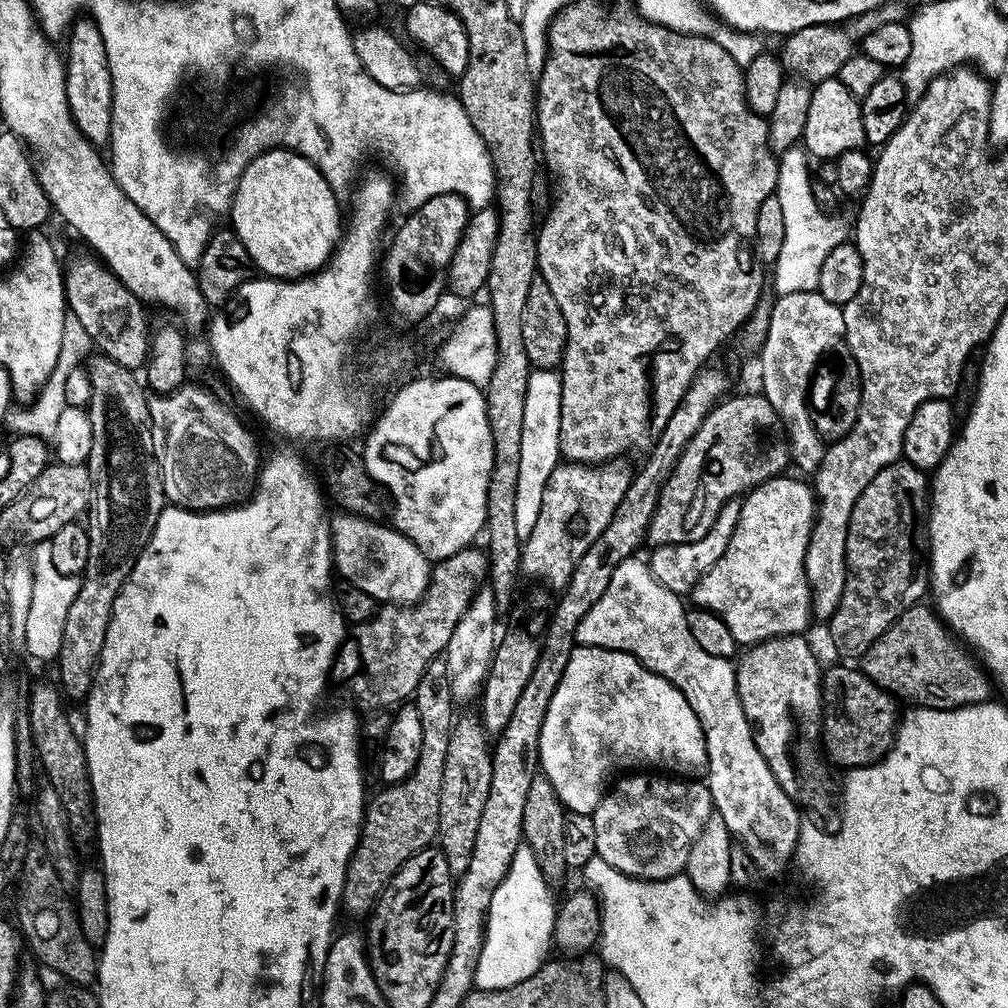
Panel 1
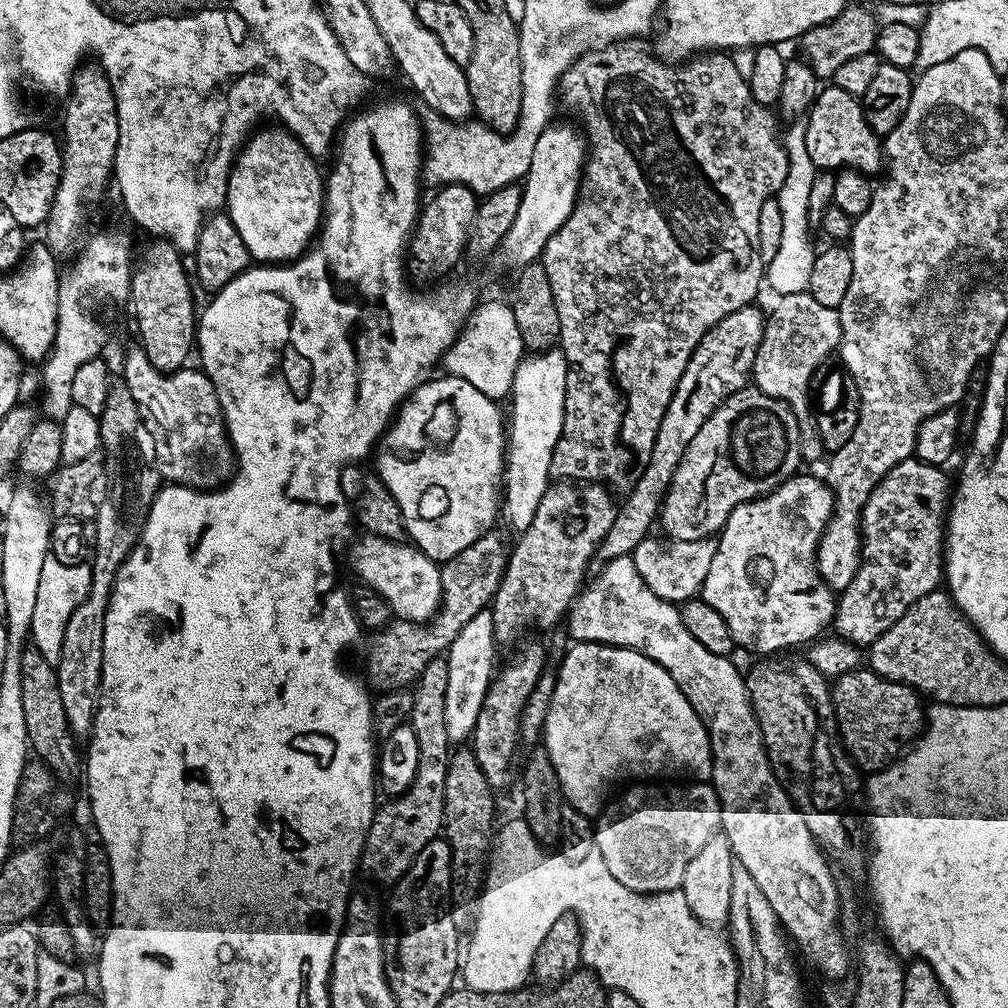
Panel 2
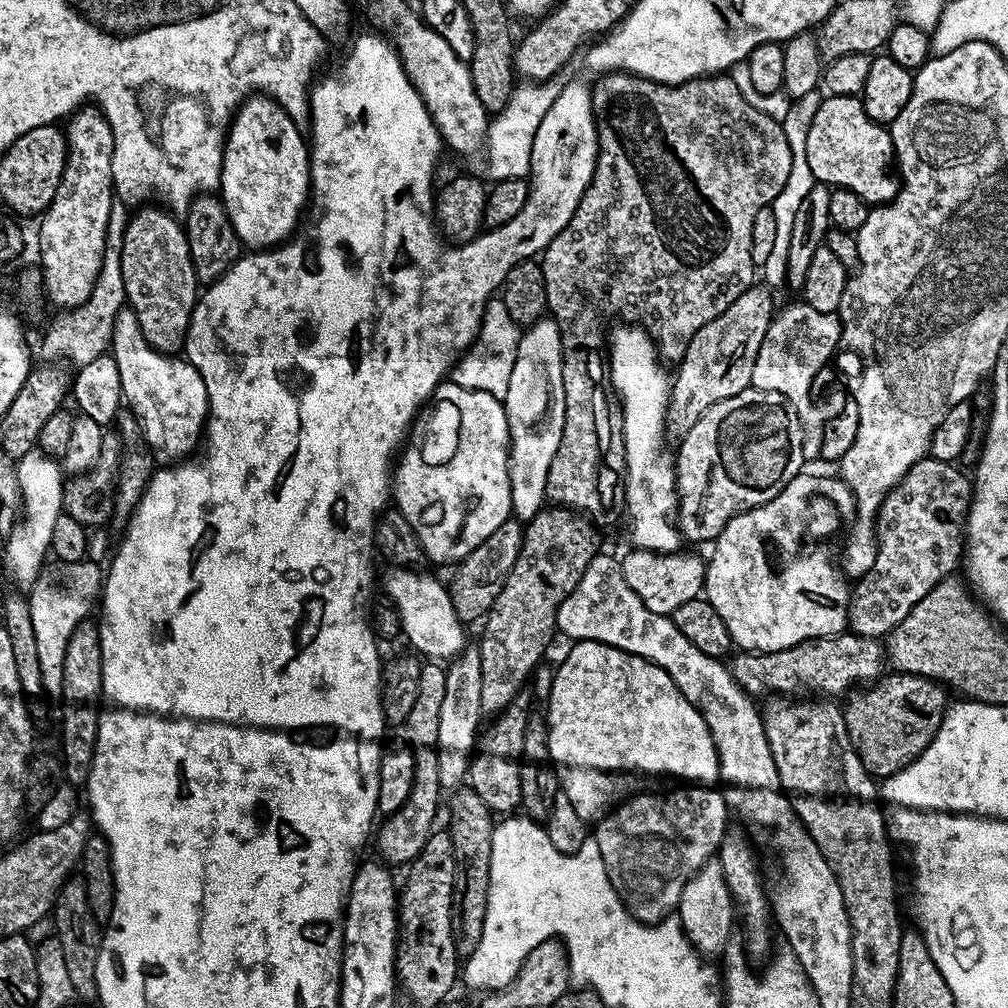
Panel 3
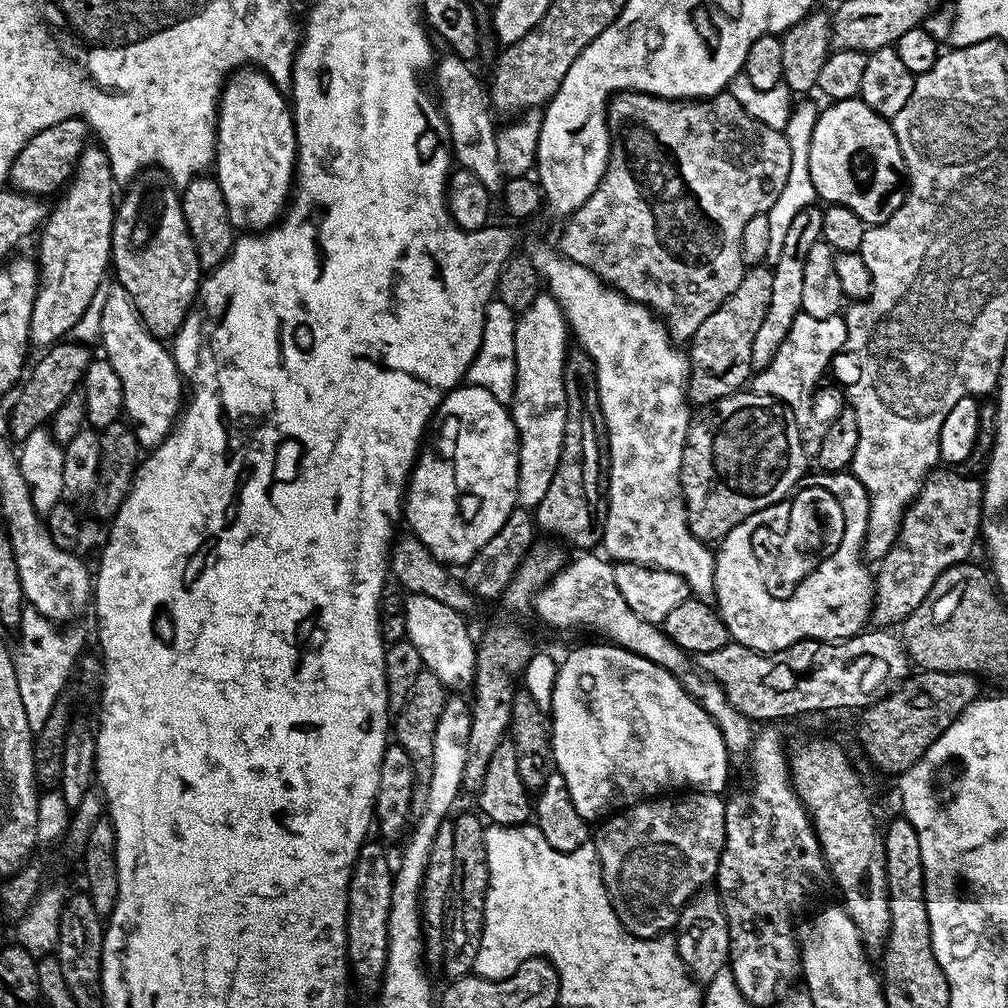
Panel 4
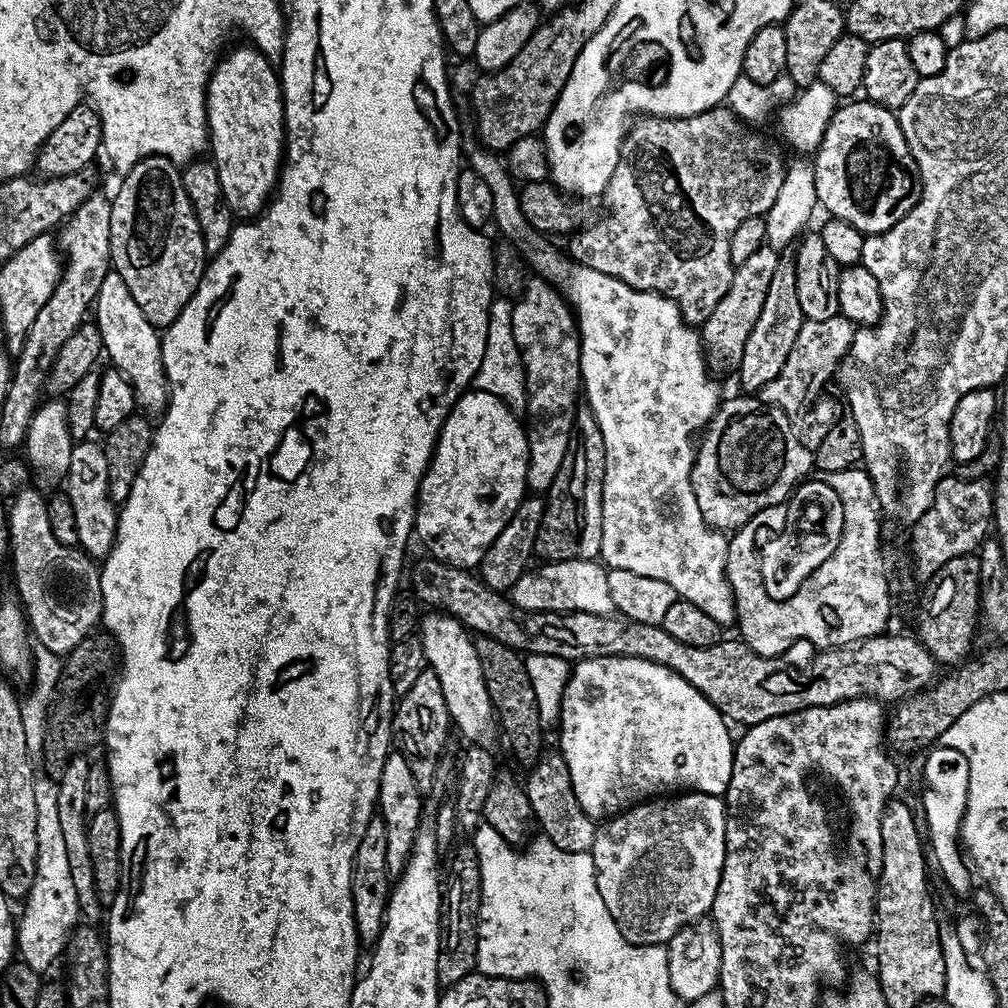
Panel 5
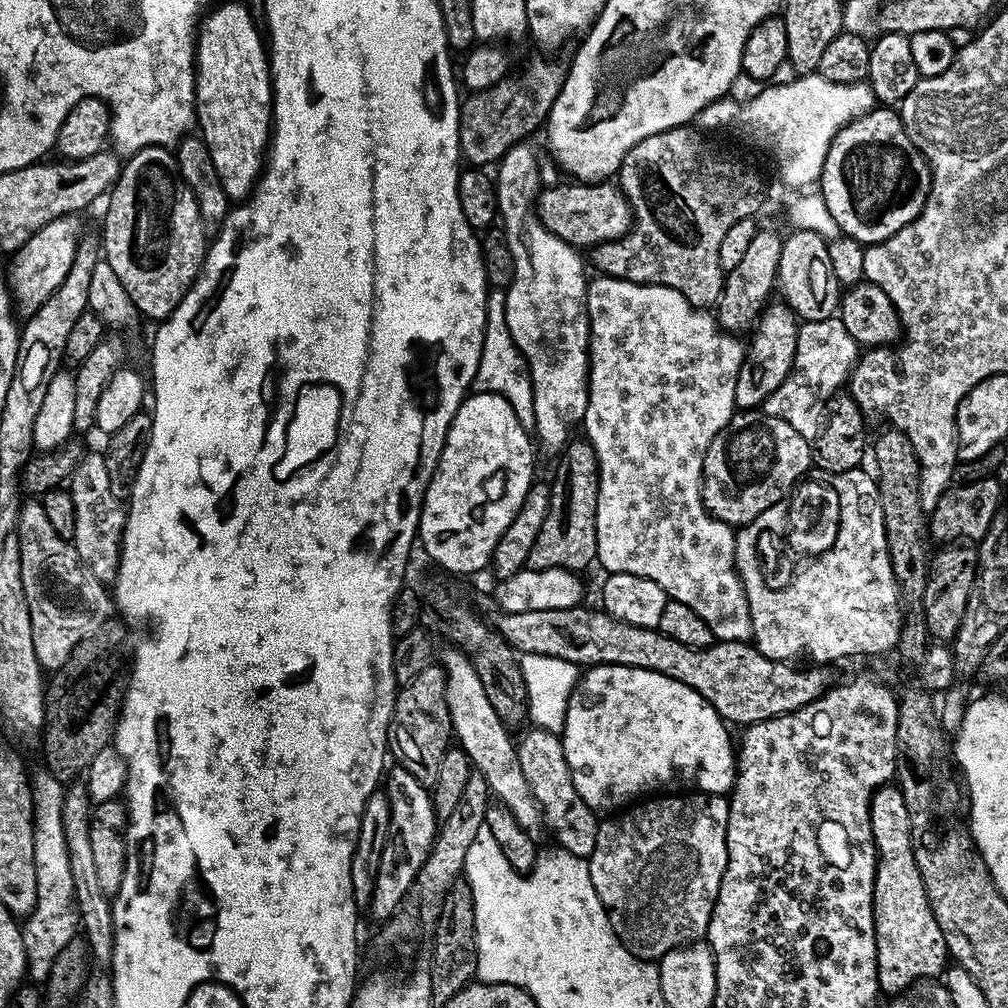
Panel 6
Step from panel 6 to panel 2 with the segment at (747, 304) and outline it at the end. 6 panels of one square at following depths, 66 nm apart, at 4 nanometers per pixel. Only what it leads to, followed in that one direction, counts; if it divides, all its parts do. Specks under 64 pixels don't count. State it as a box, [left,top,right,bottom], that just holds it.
[594,306,765,566]

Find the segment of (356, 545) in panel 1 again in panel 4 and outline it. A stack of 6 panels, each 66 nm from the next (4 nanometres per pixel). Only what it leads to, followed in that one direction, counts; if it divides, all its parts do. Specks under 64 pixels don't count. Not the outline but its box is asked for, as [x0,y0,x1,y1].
[404,595,476,690]

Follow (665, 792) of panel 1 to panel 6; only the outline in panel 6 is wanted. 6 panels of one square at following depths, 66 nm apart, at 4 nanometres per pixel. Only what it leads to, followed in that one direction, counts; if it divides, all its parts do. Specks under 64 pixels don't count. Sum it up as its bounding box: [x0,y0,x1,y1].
[587,790,728,962]

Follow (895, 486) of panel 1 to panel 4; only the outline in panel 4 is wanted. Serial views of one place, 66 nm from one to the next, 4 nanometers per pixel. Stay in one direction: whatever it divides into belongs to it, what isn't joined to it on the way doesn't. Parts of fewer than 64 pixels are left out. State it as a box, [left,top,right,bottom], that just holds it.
[872,466,984,626]

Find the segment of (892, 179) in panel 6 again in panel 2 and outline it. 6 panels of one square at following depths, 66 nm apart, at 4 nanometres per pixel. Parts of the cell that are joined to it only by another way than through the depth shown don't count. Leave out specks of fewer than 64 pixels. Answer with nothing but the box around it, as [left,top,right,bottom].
[802,86,886,174]

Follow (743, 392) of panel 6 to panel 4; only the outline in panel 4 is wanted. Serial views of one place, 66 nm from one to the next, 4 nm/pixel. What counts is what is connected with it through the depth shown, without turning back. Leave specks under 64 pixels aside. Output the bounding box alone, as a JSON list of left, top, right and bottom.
[751,206,823,369]

